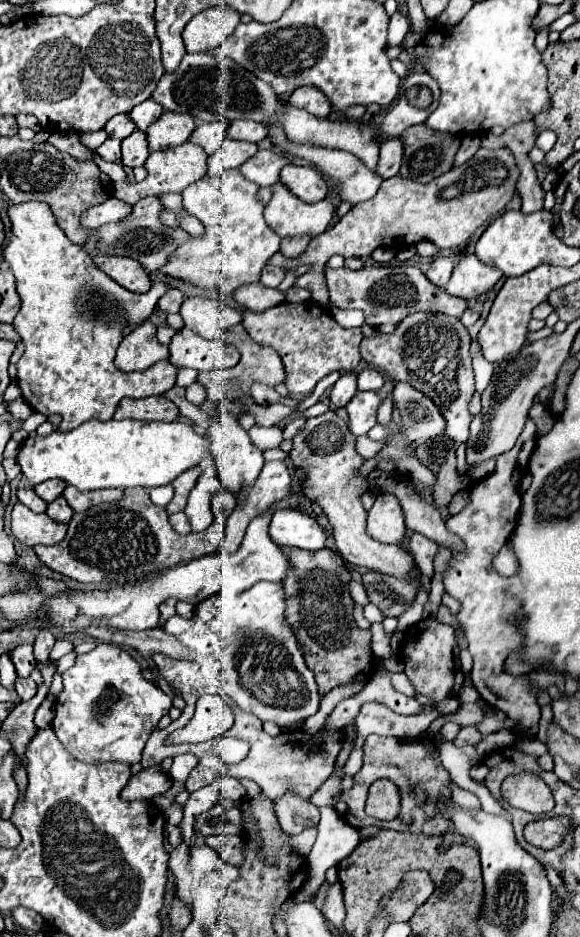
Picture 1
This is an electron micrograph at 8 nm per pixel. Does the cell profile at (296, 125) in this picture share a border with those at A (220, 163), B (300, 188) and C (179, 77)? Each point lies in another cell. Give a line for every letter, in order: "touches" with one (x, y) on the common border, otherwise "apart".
A: apart
B: apart
C: touches (275, 113)

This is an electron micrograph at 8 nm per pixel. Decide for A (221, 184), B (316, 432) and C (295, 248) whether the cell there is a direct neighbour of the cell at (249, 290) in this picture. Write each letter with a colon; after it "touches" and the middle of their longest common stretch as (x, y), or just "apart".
A: touches (242, 285)
B: apart
C: apart

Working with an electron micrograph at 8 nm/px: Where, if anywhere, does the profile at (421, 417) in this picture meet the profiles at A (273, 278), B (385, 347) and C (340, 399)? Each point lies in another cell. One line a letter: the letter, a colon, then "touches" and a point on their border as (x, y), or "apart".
A: apart
B: touches (428, 397)
C: apart

